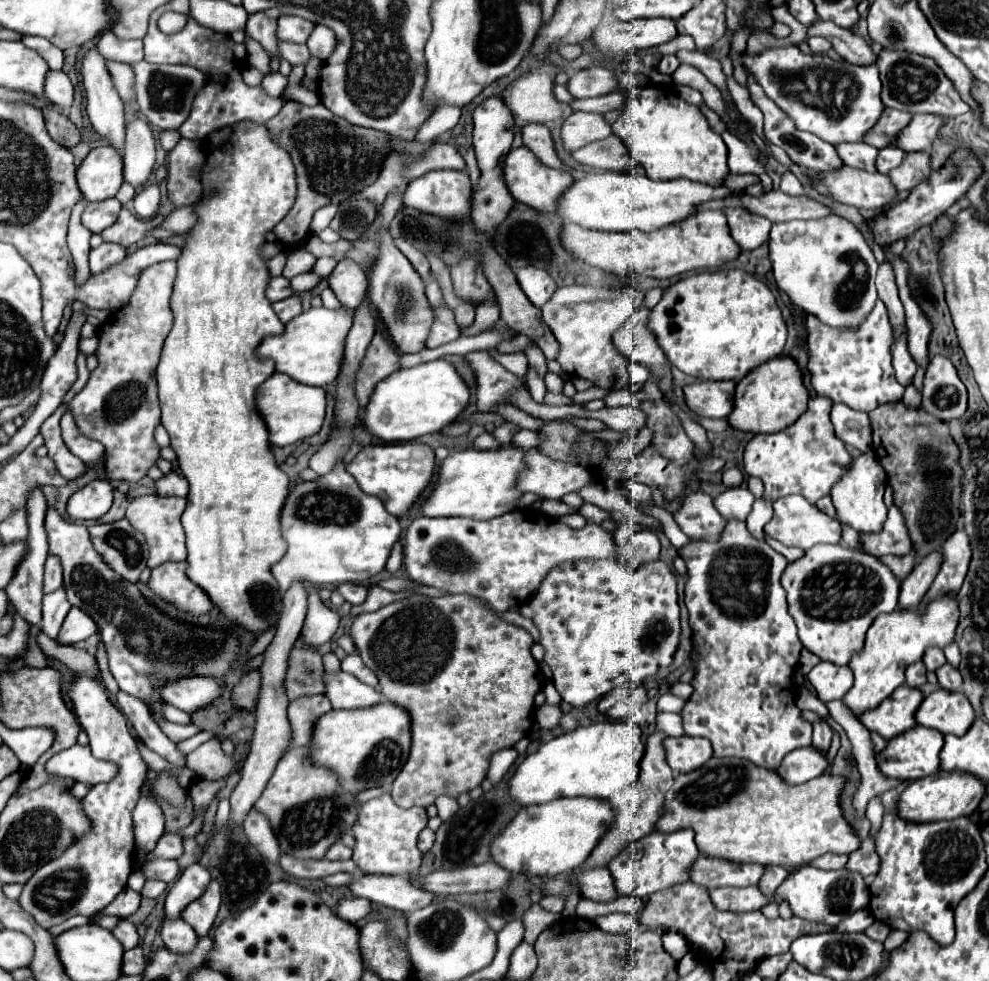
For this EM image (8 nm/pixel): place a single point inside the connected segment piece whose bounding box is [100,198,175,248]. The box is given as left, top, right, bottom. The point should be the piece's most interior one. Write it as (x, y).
(127, 230)

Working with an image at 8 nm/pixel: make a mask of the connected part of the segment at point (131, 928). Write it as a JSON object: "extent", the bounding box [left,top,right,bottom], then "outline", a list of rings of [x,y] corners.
{"extent":[112,918,138,950],"outline":[[[122,918],[122,920],[118,922],[118,926],[112,930],[112,934],[118,938],[118,942],[124,946],[124,950],[130,950],[130,948],[138,946],[136,926],[130,924],[126,918]]]}

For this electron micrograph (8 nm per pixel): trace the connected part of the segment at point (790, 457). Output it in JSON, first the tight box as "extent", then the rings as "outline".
{"extent":[744,396,852,504],"outline":[[[816,396],[808,402],[808,410],[792,426],[774,434],[754,434],[754,438],[746,444],[744,470],[764,482],[764,500],[774,502],[780,496],[800,494],[810,504],[816,504],[846,472],[852,456],[844,448],[842,440],[834,434],[830,410],[832,400]]]}

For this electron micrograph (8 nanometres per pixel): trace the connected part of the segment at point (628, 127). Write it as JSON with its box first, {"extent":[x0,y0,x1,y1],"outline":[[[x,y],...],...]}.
{"extent":[612,84,730,186],"outline":[[[654,84],[626,90],[626,104],[620,118],[612,124],[612,132],[630,148],[634,160],[644,166],[652,180],[690,178],[710,186],[722,186],[722,178],[730,172],[726,164],[726,144],[710,128],[704,114],[682,100],[674,90],[656,88]]]}

